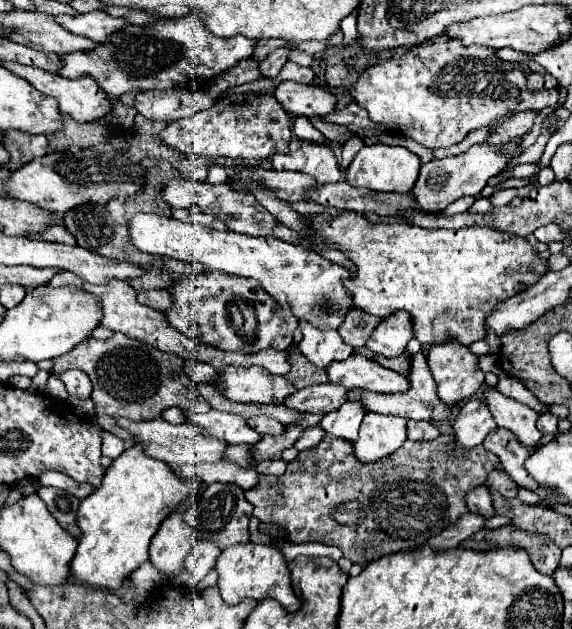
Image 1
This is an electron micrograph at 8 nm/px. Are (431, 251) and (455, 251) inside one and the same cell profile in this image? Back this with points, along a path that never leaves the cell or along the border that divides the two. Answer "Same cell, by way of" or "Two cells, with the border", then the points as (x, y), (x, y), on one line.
Same cell, by way of (443, 259)

